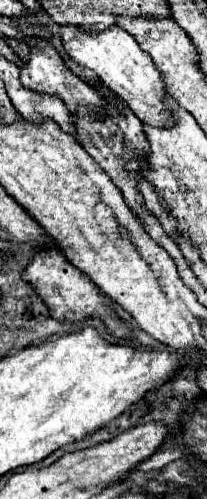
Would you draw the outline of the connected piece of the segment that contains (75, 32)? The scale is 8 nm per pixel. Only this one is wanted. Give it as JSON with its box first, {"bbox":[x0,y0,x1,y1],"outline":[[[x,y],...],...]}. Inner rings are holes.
{"bbox":[59,24,169,126],"outline":[[[61,24],[59,36],[67,56],[79,66],[85,66],[93,74],[97,74],[97,78],[101,78],[101,82],[109,90],[113,90],[121,100],[127,102],[127,106],[141,122],[153,122],[155,126],[169,122],[169,118],[165,118],[165,110],[161,110],[161,90],[165,90],[163,78],[161,74],[157,74],[149,54],[139,50],[129,32],[121,30],[119,26],[109,26],[101,32],[89,32],[83,26]]]}

